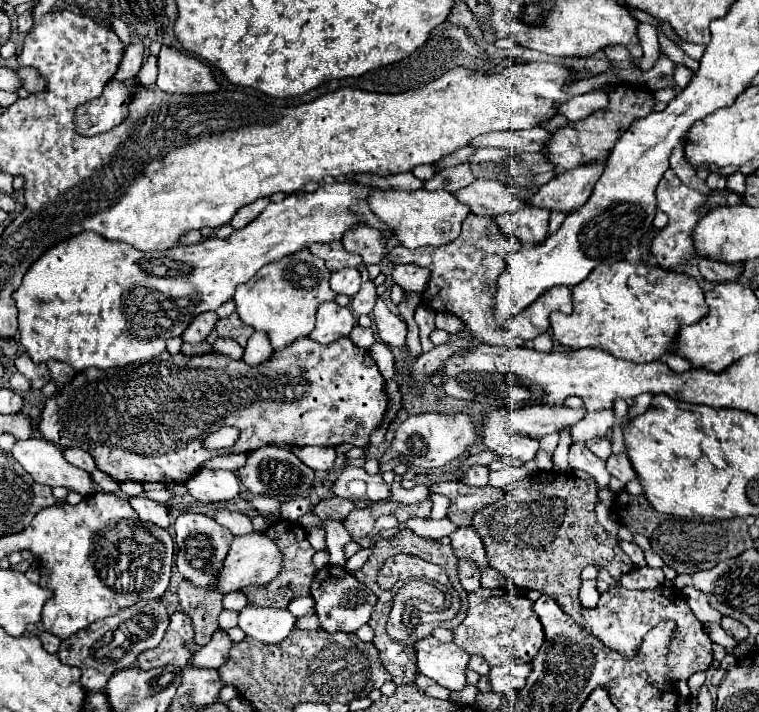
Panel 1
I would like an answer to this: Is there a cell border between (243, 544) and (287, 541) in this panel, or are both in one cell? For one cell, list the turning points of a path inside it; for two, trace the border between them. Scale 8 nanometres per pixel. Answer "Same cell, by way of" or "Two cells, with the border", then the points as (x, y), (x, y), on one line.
Two cells, with the border (242, 590), (249, 586), (267, 585), (282, 570), (282, 550), (279, 550), (276, 542), (269, 535), (266, 535), (265, 532)

